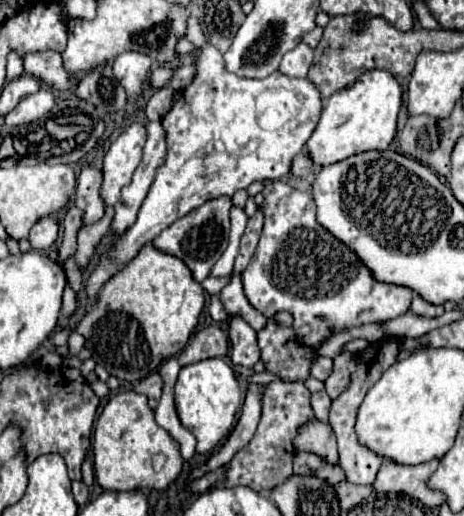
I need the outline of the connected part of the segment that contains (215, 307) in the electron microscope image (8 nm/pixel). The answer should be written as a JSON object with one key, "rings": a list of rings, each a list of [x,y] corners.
{"rings":[[[212,295],[208,311],[210,311],[210,315],[212,315],[214,321],[226,321],[228,319],[228,313],[224,313],[224,305],[220,301],[220,295]]]}

